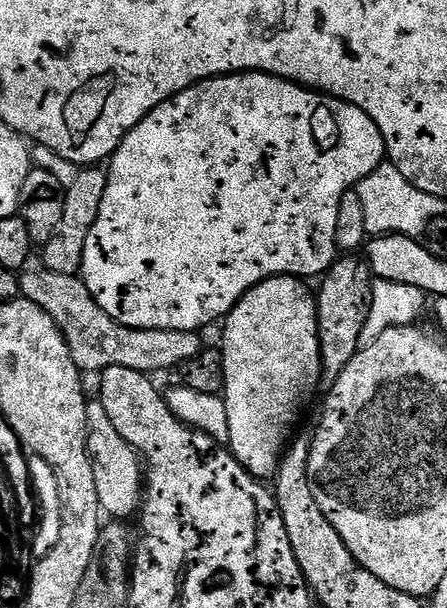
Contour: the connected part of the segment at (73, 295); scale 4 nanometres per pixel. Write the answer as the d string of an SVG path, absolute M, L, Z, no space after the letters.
M45 268L27 269L20 278L20 294L32 304L44 308L60 328L72 352L72 360L83 372L101 372L108 368L132 368L147 376L157 370L177 371L188 360L201 354L204 343L192 330L149 330L128 328L92 300L92 292L82 283L78 274L61 274Z

